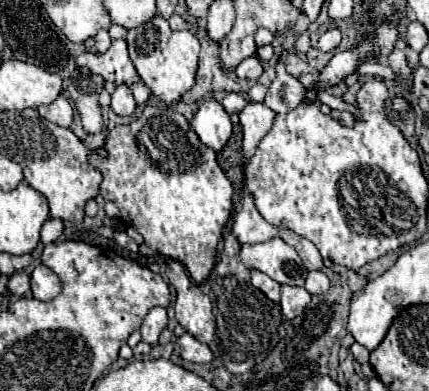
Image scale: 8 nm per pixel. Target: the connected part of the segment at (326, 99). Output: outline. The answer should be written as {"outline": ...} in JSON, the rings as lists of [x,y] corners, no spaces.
{"outline":[[[320,91],[318,93],[318,99],[322,104],[328,105],[331,109],[350,111],[350,113],[352,113],[352,115],[354,115],[354,117],[358,119],[358,109],[356,109],[354,105],[347,104],[343,102],[341,99],[336,98],[333,95],[330,95],[325,91]]]}

